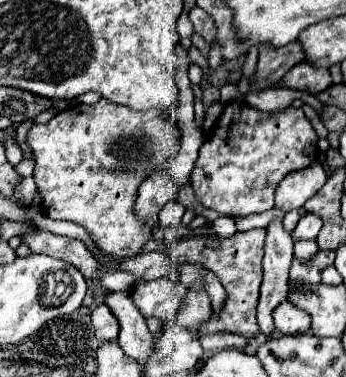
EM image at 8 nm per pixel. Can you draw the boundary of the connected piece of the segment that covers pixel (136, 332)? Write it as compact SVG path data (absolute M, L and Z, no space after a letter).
M109 291L105 297L105 303L121 325L121 333L117 339L121 349L129 357L137 361L145 361L151 355L153 335L147 329L145 317L139 313L139 309L135 309L135 303L131 301L131 293Z

